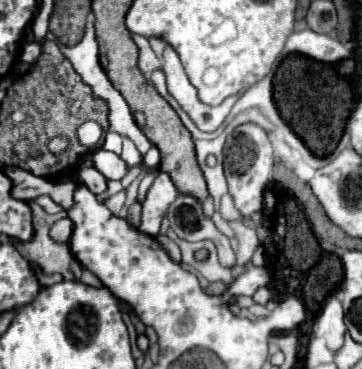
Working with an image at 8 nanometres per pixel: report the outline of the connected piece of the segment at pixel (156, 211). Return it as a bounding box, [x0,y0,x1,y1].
[138,171,178,237]

